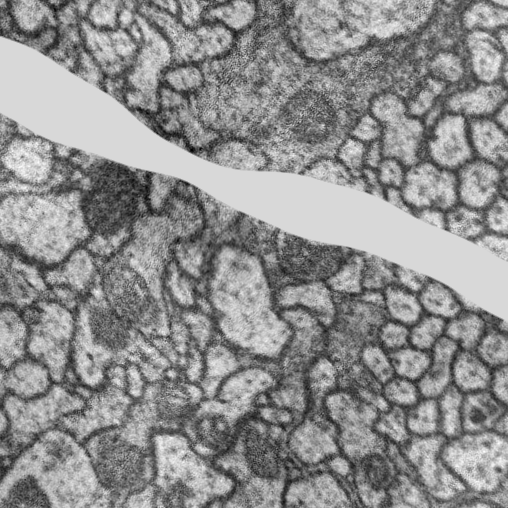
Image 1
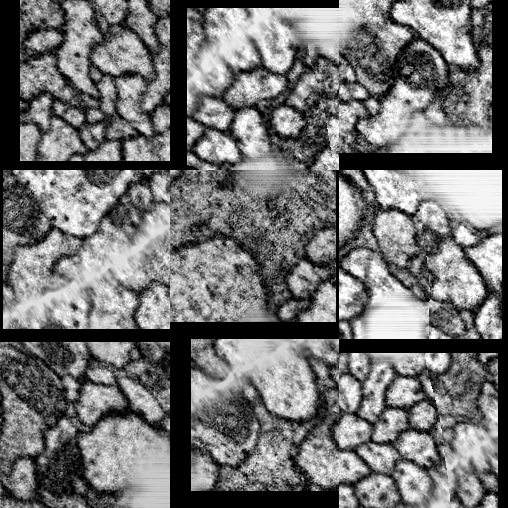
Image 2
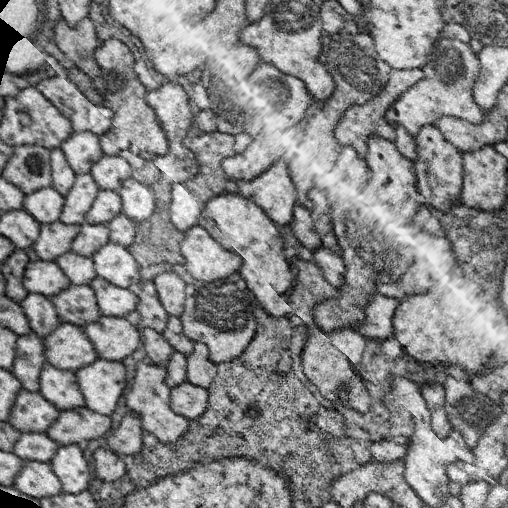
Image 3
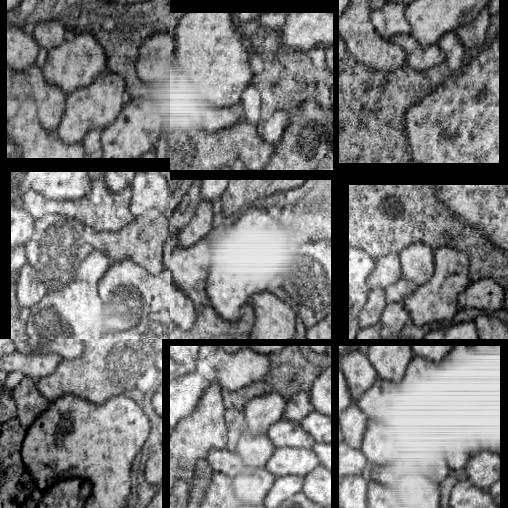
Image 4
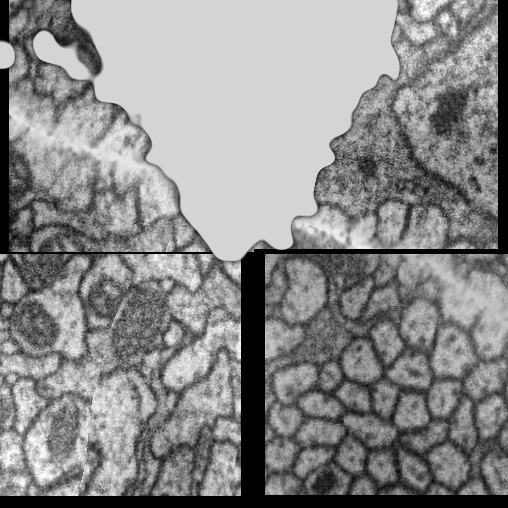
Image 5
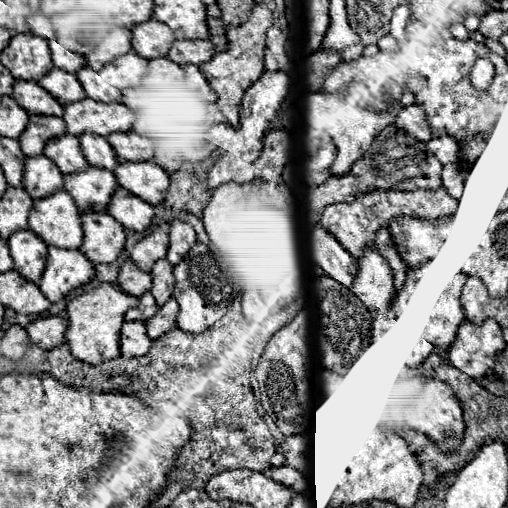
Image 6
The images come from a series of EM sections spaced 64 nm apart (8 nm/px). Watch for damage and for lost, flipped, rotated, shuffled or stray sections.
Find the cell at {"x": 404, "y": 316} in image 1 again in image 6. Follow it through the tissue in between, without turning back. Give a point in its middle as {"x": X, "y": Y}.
{"x": 145, "y": 179}

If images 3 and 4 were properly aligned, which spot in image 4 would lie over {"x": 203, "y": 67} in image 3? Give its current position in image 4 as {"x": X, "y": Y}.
{"x": 122, "y": 394}

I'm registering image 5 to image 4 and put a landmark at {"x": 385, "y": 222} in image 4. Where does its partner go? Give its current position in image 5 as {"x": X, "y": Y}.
{"x": 361, "y": 183}

